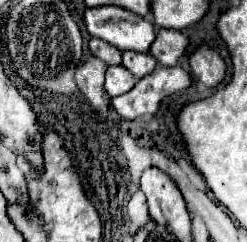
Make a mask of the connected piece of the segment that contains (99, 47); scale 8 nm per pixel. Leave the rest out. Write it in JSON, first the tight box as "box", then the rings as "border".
{"box":[90,38,122,64],"border":[[[98,38],[90,40],[90,52],[92,52],[92,56],[104,60],[106,64],[122,64],[122,52]]]}

